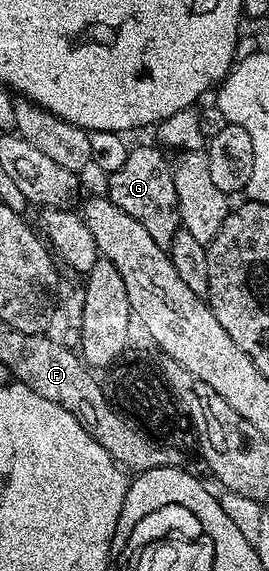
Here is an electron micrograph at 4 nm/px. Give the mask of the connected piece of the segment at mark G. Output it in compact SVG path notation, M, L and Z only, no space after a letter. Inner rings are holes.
M139 145L130 150L121 169L113 171L106 178L105 193L110 204L121 207L125 215L133 215L133 219L137 219L137 223L149 231L155 245L167 247L181 228L177 187L172 162L167 162L168 154L162 148L151 145Z

